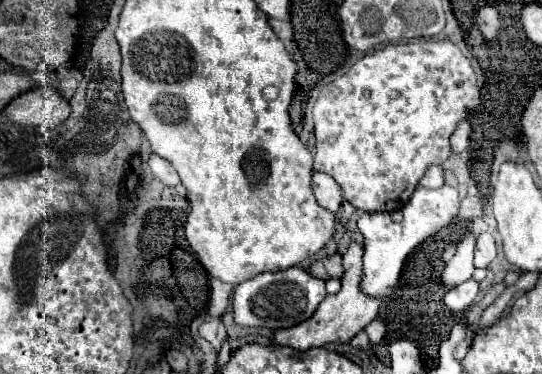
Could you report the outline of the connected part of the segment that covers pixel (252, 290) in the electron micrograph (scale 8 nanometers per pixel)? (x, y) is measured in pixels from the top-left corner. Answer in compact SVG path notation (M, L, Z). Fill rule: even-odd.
M288 268L284 272L264 272L238 284L234 290L232 308L240 308L240 326L264 326L278 330L308 320L324 296L324 280L310 276L304 268Z

